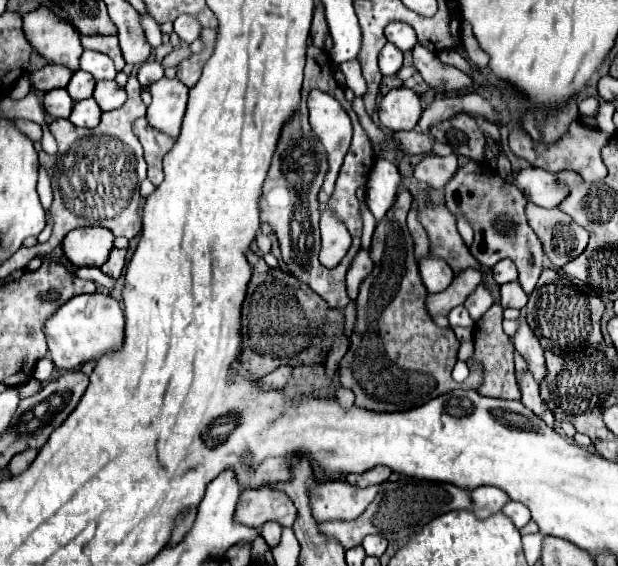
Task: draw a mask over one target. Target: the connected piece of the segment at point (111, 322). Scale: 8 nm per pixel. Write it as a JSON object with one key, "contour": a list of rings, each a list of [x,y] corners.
{"contour":[[[104,293],[76,295],[58,307],[44,323],[48,355],[58,369],[78,369],[90,359],[102,357],[110,349],[118,349],[124,339],[124,313],[116,299]]]}

